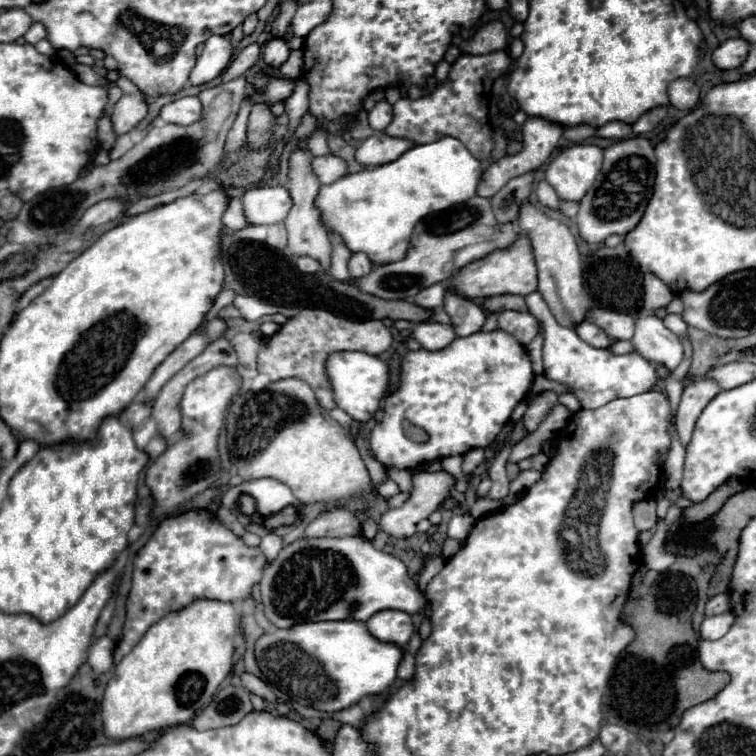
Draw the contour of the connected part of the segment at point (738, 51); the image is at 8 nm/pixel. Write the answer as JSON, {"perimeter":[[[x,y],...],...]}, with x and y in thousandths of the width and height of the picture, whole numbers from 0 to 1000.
{"perimeter":[[[967,50],[943,69],[943,85],[951,93],[978,90],[985,82],[985,77],[988,77],[988,56],[983,50]]]}

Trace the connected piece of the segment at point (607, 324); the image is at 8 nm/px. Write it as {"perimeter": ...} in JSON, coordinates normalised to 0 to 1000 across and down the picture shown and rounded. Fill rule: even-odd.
{"perimeter":[[[782,405],[782,426],[787,426],[811,450],[832,450],[840,439],[840,418],[795,405]]]}

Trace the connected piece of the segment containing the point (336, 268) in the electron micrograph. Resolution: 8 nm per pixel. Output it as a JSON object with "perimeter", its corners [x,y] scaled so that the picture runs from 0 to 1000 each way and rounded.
{"perimeter":[[[435,310],[435,315],[438,315],[438,323],[440,323],[440,339],[438,339],[438,357],[435,357],[435,362],[443,370],[462,370],[459,349],[462,349],[464,333],[456,328],[456,323],[451,320],[451,315],[446,310]]]}

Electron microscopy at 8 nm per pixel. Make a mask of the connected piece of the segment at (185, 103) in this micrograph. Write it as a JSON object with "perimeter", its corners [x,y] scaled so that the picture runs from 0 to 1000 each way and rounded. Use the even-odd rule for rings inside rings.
{"perimeter":[[[247,127],[247,130],[237,130],[231,135],[224,135],[213,143],[210,156],[216,161],[226,161],[226,164],[255,164],[266,156],[266,135],[261,127]]]}

